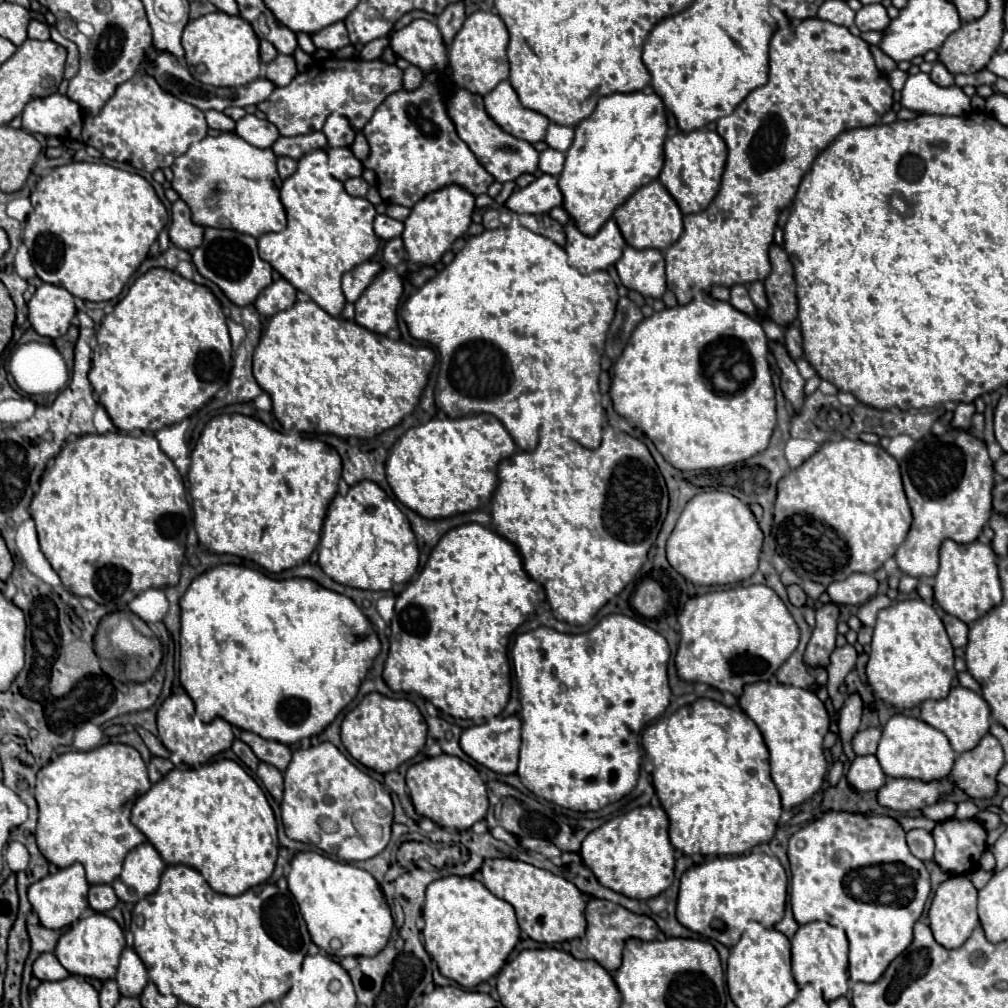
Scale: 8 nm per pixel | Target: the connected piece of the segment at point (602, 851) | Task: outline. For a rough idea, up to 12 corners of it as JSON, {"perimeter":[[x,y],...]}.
{"perimeter":[[641,806],[583,840],[583,864],[635,900],[673,882],[663,808]]}

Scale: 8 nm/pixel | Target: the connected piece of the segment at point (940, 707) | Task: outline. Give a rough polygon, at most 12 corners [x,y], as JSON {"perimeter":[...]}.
{"perimeter":[[969,688],[925,700],[921,720],[957,754],[975,748],[991,708]]}

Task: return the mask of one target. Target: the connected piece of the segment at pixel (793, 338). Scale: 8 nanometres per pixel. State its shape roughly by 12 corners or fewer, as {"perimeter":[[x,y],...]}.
{"perimeter":[[797,326],[785,330],[785,348],[793,360],[803,354]]}

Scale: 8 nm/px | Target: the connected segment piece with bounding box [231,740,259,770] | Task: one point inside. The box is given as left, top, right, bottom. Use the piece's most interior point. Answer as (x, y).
(244, 753)

